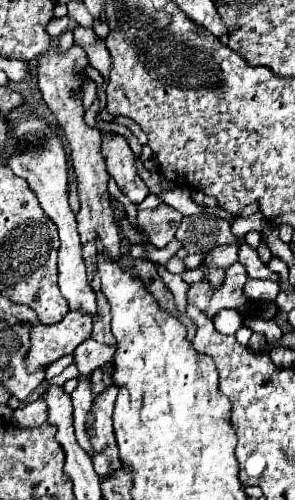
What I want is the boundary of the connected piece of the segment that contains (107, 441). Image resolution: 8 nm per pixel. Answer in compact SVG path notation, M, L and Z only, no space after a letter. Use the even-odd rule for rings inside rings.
M109 385L107 391L97 397L95 407L91 411L91 415L95 417L95 435L91 437L91 443L95 447L93 465L99 477L111 475L115 469L121 467L119 449L115 445L115 435L113 435L113 421L111 421L115 399L117 399L117 389L115 385Z

